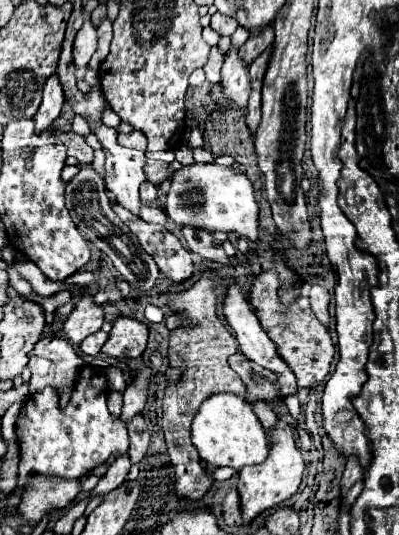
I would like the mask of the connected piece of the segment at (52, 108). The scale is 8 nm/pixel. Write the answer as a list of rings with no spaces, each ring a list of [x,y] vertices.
[[[53,73],[47,83],[45,83],[45,89],[43,89],[43,103],[37,111],[37,115],[33,117],[35,119],[35,131],[41,133],[45,131],[61,113],[61,107],[65,103],[65,95],[63,95],[63,87],[59,83],[59,77]]]

